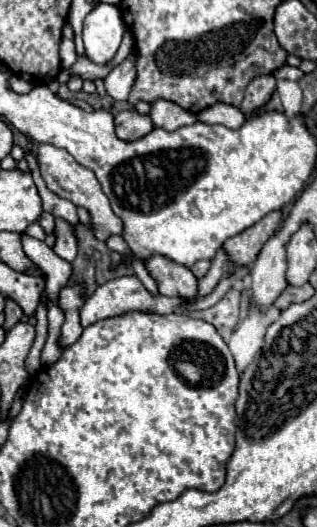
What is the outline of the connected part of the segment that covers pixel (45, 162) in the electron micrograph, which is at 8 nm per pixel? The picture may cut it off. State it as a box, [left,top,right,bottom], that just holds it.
[38,143,122,241]

